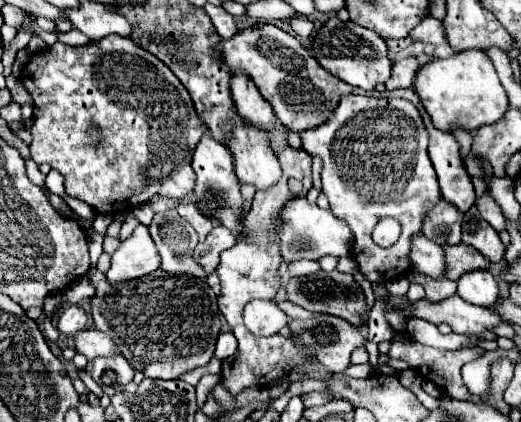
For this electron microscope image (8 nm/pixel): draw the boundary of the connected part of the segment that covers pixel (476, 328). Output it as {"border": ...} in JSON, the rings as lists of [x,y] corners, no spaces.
{"border":[[[458,294],[450,296],[448,300],[442,302],[428,302],[428,300],[418,300],[414,306],[404,310],[404,316],[416,316],[422,320],[428,320],[432,324],[450,324],[450,328],[458,334],[482,334],[494,330],[498,324],[502,324],[502,318],[490,310],[490,308],[480,308],[474,304],[464,302],[458,298]]]}

